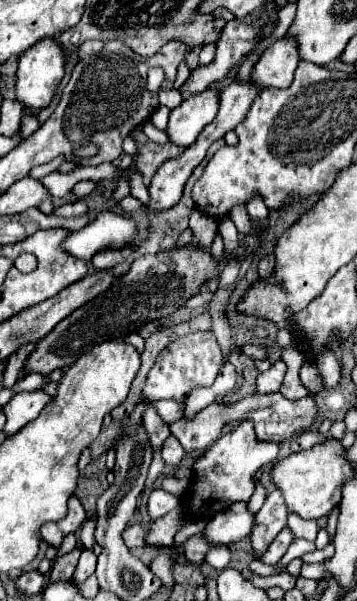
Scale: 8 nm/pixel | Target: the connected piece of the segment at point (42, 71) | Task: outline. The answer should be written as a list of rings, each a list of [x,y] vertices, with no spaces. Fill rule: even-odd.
[[[40,41],[40,45],[34,45],[34,49],[28,49],[18,61],[18,75],[16,75],[16,99],[30,111],[38,113],[40,109],[48,107],[54,99],[60,81],[64,77],[64,51],[62,47],[52,41]]]

